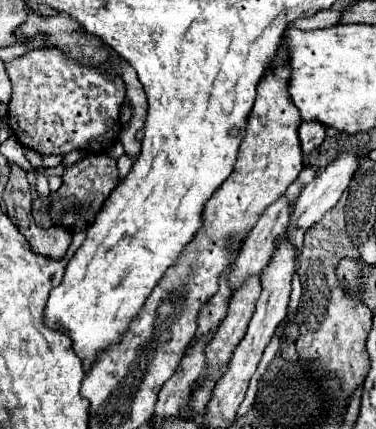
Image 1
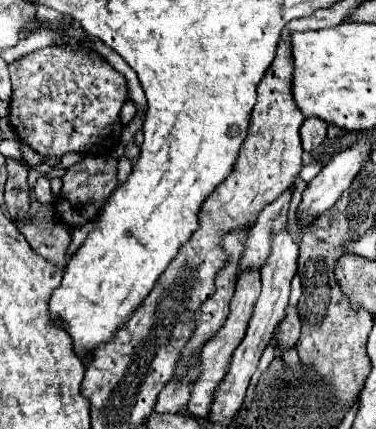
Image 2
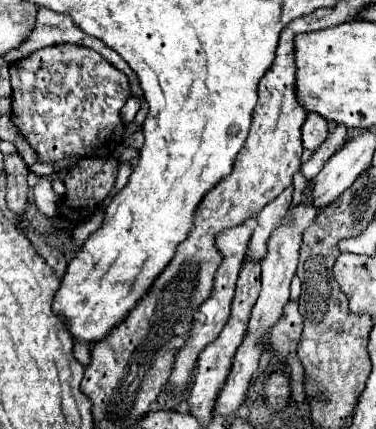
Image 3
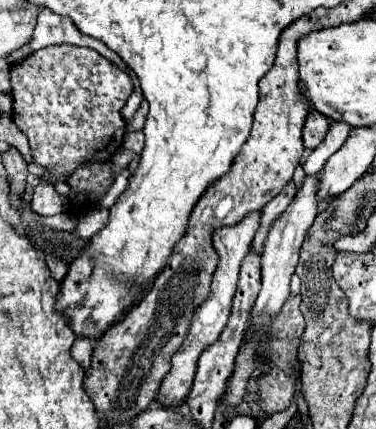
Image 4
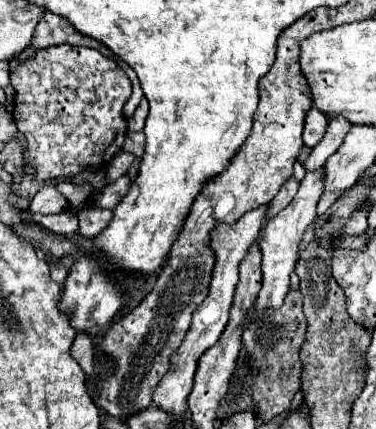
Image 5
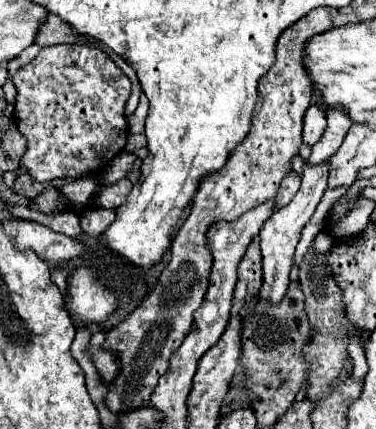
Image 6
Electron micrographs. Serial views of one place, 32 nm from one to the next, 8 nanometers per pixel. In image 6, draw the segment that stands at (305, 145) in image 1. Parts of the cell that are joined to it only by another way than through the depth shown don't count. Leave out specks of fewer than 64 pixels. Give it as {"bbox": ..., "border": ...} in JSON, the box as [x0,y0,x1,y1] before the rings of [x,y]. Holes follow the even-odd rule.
{"bbox":[302,106,326,146],"border":[[[310,106],[306,116],[304,116],[304,132],[302,132],[302,140],[308,146],[314,146],[322,134],[326,130],[326,112],[322,112],[322,108]]]}

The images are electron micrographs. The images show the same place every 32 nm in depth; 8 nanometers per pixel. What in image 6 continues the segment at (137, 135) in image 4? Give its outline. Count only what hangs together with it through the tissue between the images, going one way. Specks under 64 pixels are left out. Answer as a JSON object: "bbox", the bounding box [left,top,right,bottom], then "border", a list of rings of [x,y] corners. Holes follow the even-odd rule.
{"bbox":[124,134,146,158],"border":[[[128,134],[124,150],[136,154],[138,158],[146,156],[146,136],[144,134]]]}

